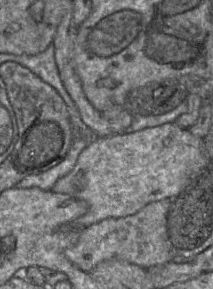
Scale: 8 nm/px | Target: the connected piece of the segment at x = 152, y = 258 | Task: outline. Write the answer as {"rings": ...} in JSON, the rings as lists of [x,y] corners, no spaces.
{"rings":[[[171,199],[154,201],[132,215],[106,218],[82,229],[78,241],[64,255],[79,269],[90,273],[97,264],[118,259],[145,269],[173,260],[175,249],[169,239],[167,217]]]}

